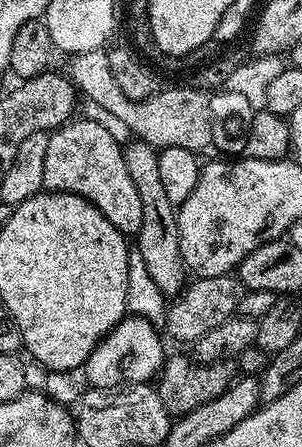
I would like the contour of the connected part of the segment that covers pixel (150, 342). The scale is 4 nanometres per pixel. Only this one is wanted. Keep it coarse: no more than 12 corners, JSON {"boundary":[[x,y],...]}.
{"boundary":[[128,315],[82,367],[88,385],[147,384],[166,352],[159,330]]}

